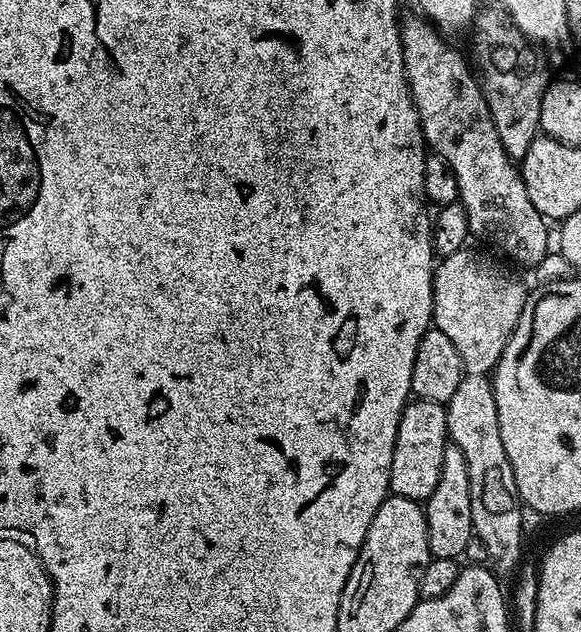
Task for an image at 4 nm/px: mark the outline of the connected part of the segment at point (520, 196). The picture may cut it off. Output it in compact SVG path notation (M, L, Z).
M404 17L399 28L407 86L411 89L411 99L419 113L423 139L434 153L440 154L447 161L453 176L457 176L459 201L463 203L465 216L469 220L470 237L480 238L485 245L500 250L519 266L535 266L547 254L548 219L543 218L537 208L533 208L533 200L529 200L529 192L525 192L520 167L508 156L505 148L501 148L501 136L497 136L482 85L477 81L469 62L467 67L466 60L426 18L414 17Z

